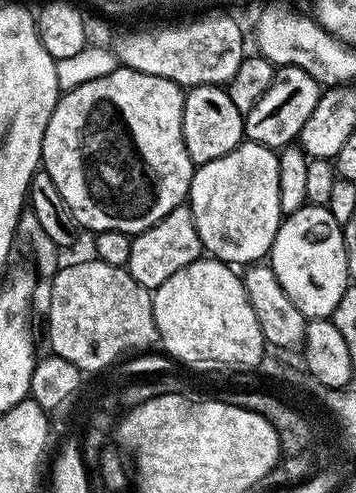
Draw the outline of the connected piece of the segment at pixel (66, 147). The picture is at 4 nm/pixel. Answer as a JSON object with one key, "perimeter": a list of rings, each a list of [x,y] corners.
{"perimeter":[[[121,65],[110,76],[101,76],[98,80],[90,80],[90,84],[82,84],[78,88],[61,93],[54,112],[50,116],[50,124],[46,124],[46,132],[42,140],[42,152],[40,160],[42,169],[54,180],[54,188],[62,192],[62,200],[70,204],[70,212],[74,212],[74,220],[85,231],[99,232],[101,230],[113,230],[114,232],[126,232],[130,235],[137,235],[158,224],[166,212],[174,212],[174,208],[185,205],[194,164],[186,152],[186,144],[182,136],[182,112],[184,111],[185,91],[177,83],[162,76],[146,75],[144,72],[132,71],[130,68]]]}

